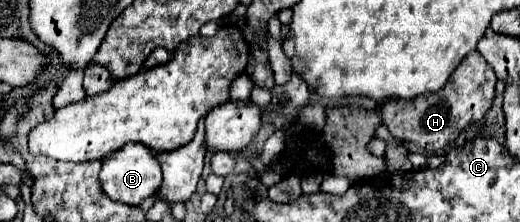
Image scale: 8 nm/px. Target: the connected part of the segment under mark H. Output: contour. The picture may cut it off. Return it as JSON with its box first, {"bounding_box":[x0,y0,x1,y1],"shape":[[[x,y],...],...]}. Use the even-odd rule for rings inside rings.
{"bounding_box":[381,50,495,152],"shape":[[[477,50],[467,54],[455,72],[449,76],[447,84],[431,94],[419,94],[413,100],[387,100],[381,108],[383,122],[393,134],[393,138],[421,146],[425,152],[443,152],[447,150],[455,138],[473,122],[479,122],[493,104],[495,96],[495,72]]]}

